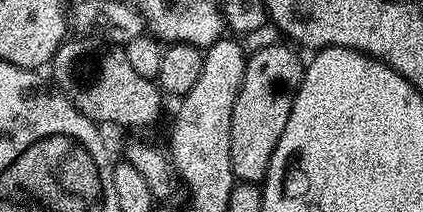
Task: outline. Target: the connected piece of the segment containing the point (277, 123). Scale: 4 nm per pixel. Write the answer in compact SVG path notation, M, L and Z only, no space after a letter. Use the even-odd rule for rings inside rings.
M280 41L249 55L245 77L237 93L237 101L233 101L233 121L229 129L229 157L233 161L233 173L236 180L262 184L263 178L267 175L273 149L277 149L277 141L281 141L281 133L285 133L285 121L289 121L295 95L303 80L305 63L304 60L299 60L298 53L300 54L294 46Z

